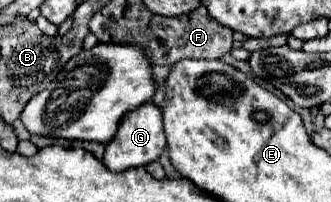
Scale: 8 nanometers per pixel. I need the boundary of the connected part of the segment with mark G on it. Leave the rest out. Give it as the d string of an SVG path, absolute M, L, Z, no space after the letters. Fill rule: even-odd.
M151 102L139 106L137 110L133 110L119 126L117 136L113 138L113 142L107 144L105 148L105 156L103 156L103 164L111 170L111 172L123 172L127 168L135 168L135 166L147 166L149 162L155 162L159 158L159 154L165 150L165 132L163 132L163 114L159 112L159 108Z

